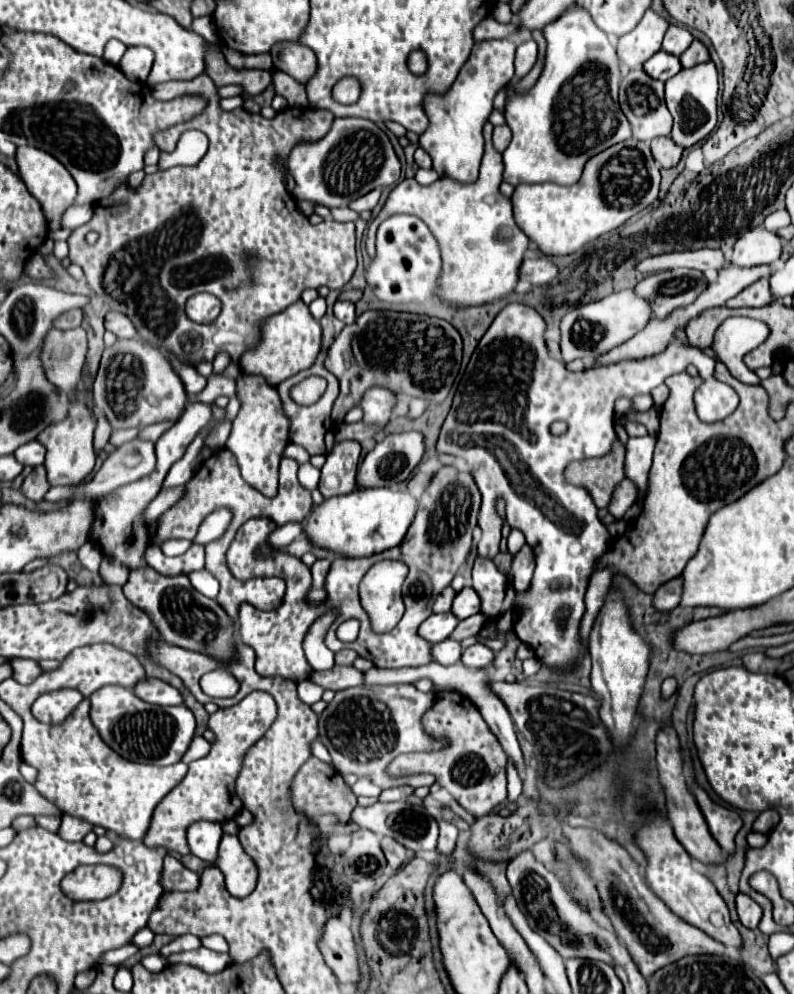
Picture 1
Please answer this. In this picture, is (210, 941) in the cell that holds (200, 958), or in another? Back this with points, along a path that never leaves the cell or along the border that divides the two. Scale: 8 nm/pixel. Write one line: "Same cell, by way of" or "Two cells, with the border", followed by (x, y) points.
Two cells, with the border (202, 946), (208, 947), (209, 949), (221, 953), (228, 953)

